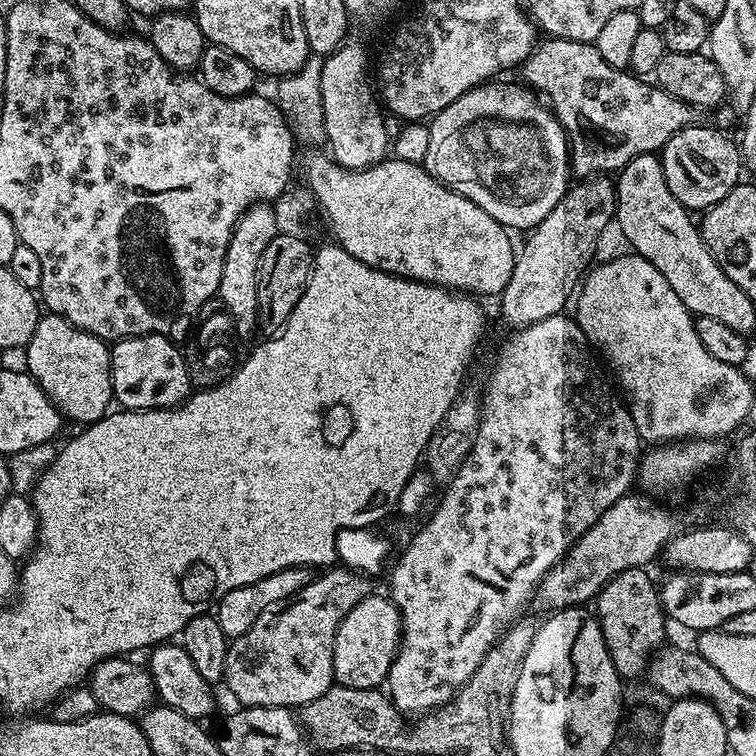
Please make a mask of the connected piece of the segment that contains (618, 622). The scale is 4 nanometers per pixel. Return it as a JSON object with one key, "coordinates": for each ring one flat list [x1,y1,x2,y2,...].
{"coordinates":[[630,568,625,572,619,572,601,589,594,601,594,615,600,623,606,650,618,674,625,681,634,679,639,672,641,675,657,649,665,643,666,617,660,594,657,585,652,585,652,580,646,573,644,568]]}

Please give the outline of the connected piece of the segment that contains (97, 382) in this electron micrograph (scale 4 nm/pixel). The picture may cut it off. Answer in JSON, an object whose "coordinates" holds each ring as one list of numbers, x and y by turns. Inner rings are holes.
{"coordinates":[[41,315,26,346,26,370,60,409,63,417,87,426,107,416,114,404,112,395,112,354,109,345,94,334,74,326,66,318]]}

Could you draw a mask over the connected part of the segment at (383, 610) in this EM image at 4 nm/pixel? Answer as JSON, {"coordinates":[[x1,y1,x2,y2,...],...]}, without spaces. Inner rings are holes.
{"coordinates":[[379,594,362,598,336,627,332,651,335,683,341,688,380,688,387,681,401,639,400,611,391,599]]}

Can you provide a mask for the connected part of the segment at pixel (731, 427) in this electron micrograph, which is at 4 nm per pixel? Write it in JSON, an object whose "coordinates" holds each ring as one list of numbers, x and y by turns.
{"coordinates":[[627,255,598,265,583,277,574,300,574,319,586,334,589,345,608,359,641,441,659,446,686,440,716,440,730,435,752,412,751,382,737,365,718,362,718,358,702,346,692,313,682,298,670,290,670,282,658,274,656,267,641,256]]}

